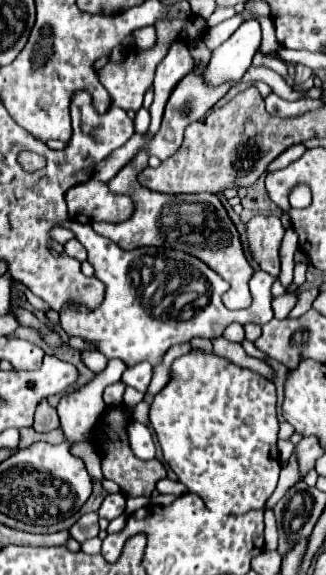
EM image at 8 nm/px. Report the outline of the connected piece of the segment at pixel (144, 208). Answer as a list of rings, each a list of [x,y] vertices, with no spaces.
[[[141,148],[131,162],[127,162],[111,180],[109,188],[115,194],[129,194],[135,200],[135,214],[133,218],[121,222],[121,224],[109,224],[109,222],[95,222],[91,224],[93,230],[109,240],[113,240],[123,250],[133,250],[137,246],[157,246],[157,248],[173,248],[187,252],[191,256],[197,256],[203,260],[209,268],[213,268],[221,278],[225,278],[231,284],[231,290],[223,296],[223,304],[229,310],[241,310],[251,304],[249,294],[249,278],[253,274],[251,264],[245,258],[245,252],[241,248],[239,234],[235,230],[235,224],[227,216],[221,200],[215,194],[157,194],[151,190],[145,190],[137,184],[137,174],[147,166],[149,152]]]

